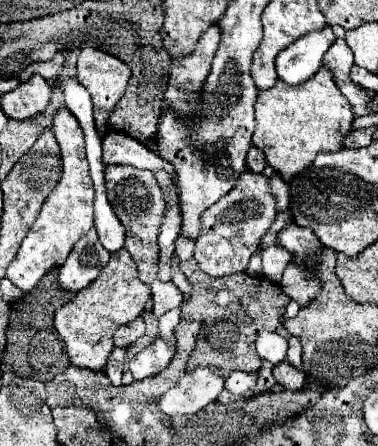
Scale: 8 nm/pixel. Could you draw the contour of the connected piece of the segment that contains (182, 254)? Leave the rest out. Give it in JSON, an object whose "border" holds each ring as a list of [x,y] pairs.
{"border":[[[184,234],[178,236],[176,240],[176,254],[178,258],[184,262],[184,260],[190,260],[194,256],[194,246],[196,246],[196,240],[194,238],[188,238]]]}

